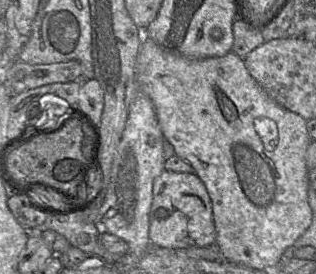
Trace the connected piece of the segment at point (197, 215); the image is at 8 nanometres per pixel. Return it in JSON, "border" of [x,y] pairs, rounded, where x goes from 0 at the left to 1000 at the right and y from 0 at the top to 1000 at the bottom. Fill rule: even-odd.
{"border":[[[519,617],[487,657],[472,777],[472,872],[484,901],[551,912],[680,898],[671,737],[646,668],[617,628],[560,631]]]}

